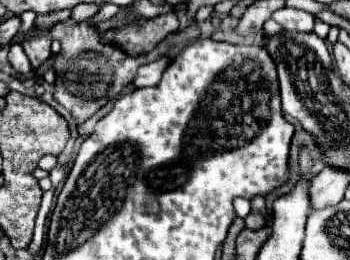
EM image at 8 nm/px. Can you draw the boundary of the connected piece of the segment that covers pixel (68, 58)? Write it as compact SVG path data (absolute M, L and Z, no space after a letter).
M72 20L60 22L50 32L54 39L62 42L62 50L54 60L54 72L56 72L54 100L72 114L78 126L86 118L90 118L96 110L100 110L106 102L116 100L122 94L122 90L132 82L140 66L160 58L176 42L176 36L172 34L156 50L142 54L138 58L130 58L116 46L108 46L100 42L100 34L96 34L96 30L90 28L86 22L82 24L74 24Z

